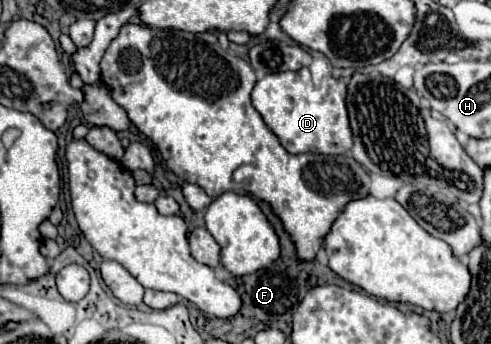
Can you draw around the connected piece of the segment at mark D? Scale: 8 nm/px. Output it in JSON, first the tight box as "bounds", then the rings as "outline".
{"bounds":[252,70,352,154],"outline":[[[310,70],[268,74],[256,82],[252,90],[252,104],[262,114],[268,128],[280,138],[290,154],[344,154],[352,148],[352,132],[346,114],[346,86],[334,76],[326,76],[320,84],[312,82]]]}

